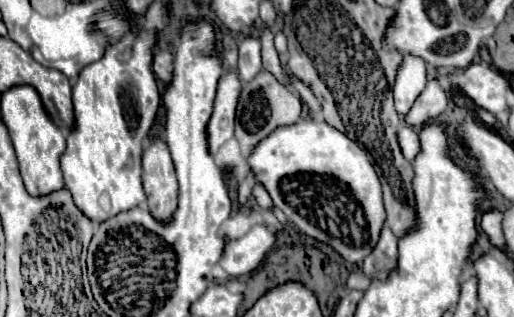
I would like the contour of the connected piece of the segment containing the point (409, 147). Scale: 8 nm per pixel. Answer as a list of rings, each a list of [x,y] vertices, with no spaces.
[[[402,125],[400,131],[396,133],[398,137],[398,143],[400,143],[400,149],[402,149],[402,155],[412,163],[412,159],[416,159],[416,155],[420,153],[420,139],[418,139],[418,133],[408,127],[408,125]]]

